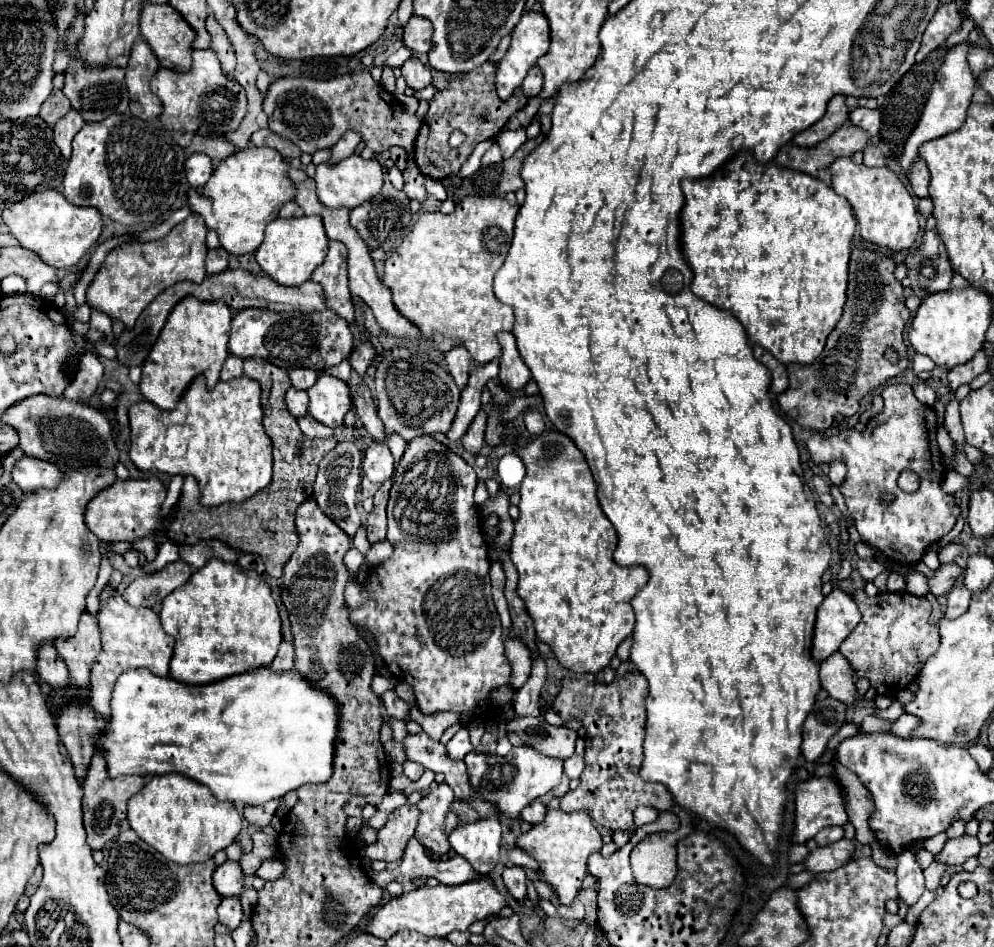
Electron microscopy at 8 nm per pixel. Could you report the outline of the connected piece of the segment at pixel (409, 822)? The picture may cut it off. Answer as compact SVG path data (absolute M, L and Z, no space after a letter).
M400 806L390 814L386 826L378 832L374 846L364 848L364 856L370 860L396 862L402 858L408 840L414 836L418 822L418 810L414 806Z

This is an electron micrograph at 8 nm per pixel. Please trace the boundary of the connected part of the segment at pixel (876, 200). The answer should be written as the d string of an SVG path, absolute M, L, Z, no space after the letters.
M836 158L830 166L830 172L834 192L848 198L854 208L862 240L882 246L890 252L904 252L916 242L920 230L916 200L890 168L868 168L864 164L854 164L850 158Z

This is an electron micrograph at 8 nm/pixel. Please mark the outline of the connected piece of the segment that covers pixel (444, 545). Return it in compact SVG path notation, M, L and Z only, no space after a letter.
M420 436L416 440L412 440L406 448L404 458L396 464L396 472L394 472L394 486L390 492L390 500L388 500L388 540L394 546L394 554L384 560L382 564L370 568L370 574L366 578L364 584L348 584L344 590L344 598L346 598L346 606L350 610L350 620L356 628L364 628L372 634L374 642L376 642L376 654L384 660L386 668L390 670L390 674L394 674L400 682L408 682L414 688L414 696L416 696L416 706L420 708L422 714L438 714L438 712L472 712L472 714L484 714L484 716L494 716L494 708L488 702L488 692L492 692L494 688L506 686L510 682L510 664L504 656L504 642L502 642L502 626L500 626L500 618L498 612L494 608L492 602L492 592L490 592L490 578L488 578L488 570L490 570L490 560L488 560L488 546L484 542L484 536L480 532L480 514L478 514L478 506L474 504L474 488L476 488L476 472L472 466L468 466L460 456L452 454L446 446L434 442L430 436Z

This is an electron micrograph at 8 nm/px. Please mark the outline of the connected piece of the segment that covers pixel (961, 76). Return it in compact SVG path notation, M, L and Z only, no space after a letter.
M958 44L954 46L944 62L942 62L942 68L938 70L938 76L936 76L936 82L932 86L932 92L930 92L930 98L924 106L924 112L922 112L922 118L918 120L916 128L912 130L912 134L908 136L906 144L904 144L904 152L900 156L900 166L904 170L904 174L908 176L914 160L918 158L918 148L928 142L928 140L934 140L934 138L940 138L940 136L946 136L950 132L956 132L964 120L966 120L966 112L968 112L968 106L972 102L972 94L974 94L974 88L976 88L976 80L970 72L970 66L966 62L966 54L968 54L968 44Z

